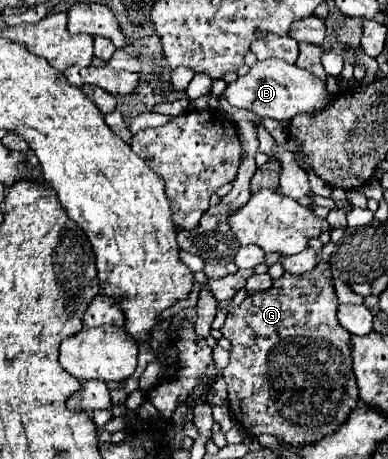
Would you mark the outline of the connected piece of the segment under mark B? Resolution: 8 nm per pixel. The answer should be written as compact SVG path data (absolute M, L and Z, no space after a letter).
M262 60L256 62L246 76L240 76L236 82L230 82L222 94L232 106L246 108L254 112L258 118L276 118L276 120L292 120L296 114L308 114L324 108L328 104L326 84L308 74L306 70L288 64L284 60Z

